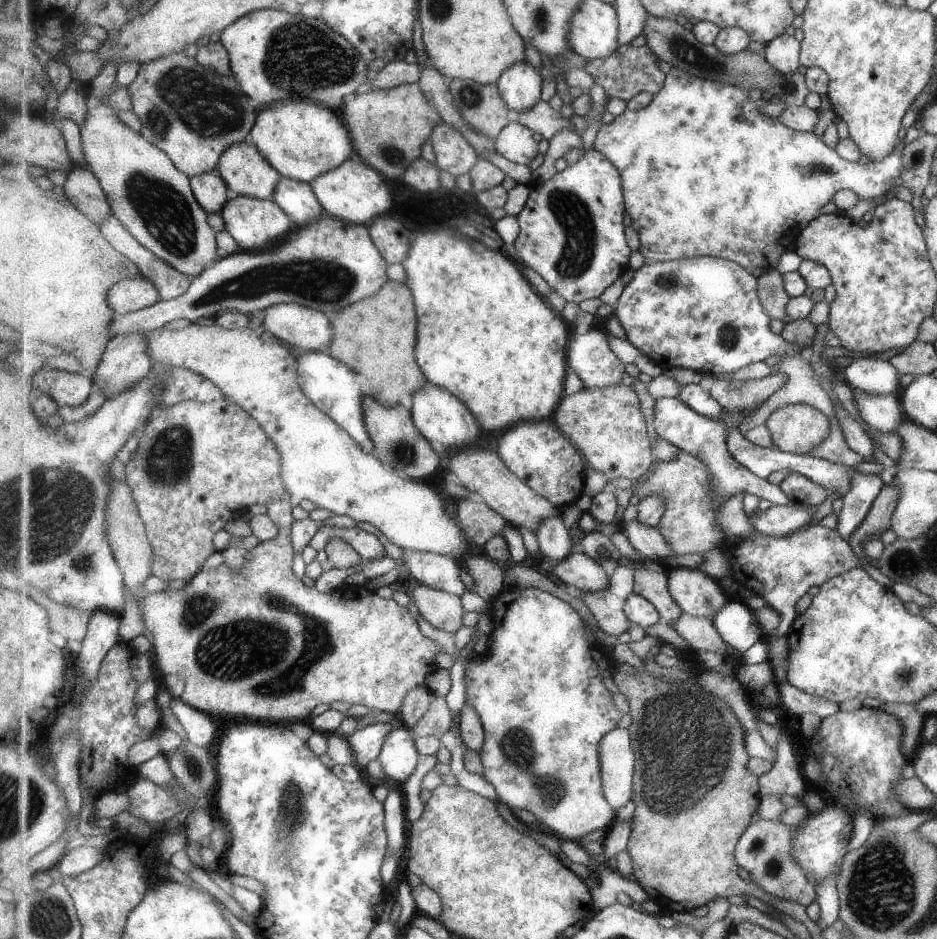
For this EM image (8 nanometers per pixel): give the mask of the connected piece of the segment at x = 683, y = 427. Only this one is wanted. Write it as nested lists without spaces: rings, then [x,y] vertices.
[[[663,397],[654,400],[652,423],[658,436],[665,439],[677,449],[697,455],[706,465],[711,473],[711,482],[714,485],[712,492],[716,495],[718,503],[724,503],[737,494],[755,494],[759,499],[766,499],[771,505],[791,505],[790,498],[783,489],[773,484],[768,478],[764,479],[751,472],[743,464],[735,461],[735,458],[727,450],[727,428],[729,426],[739,427],[747,415],[752,415],[759,407],[753,409],[737,409],[727,411],[721,419],[712,419],[695,412],[686,402],[679,397]]]

